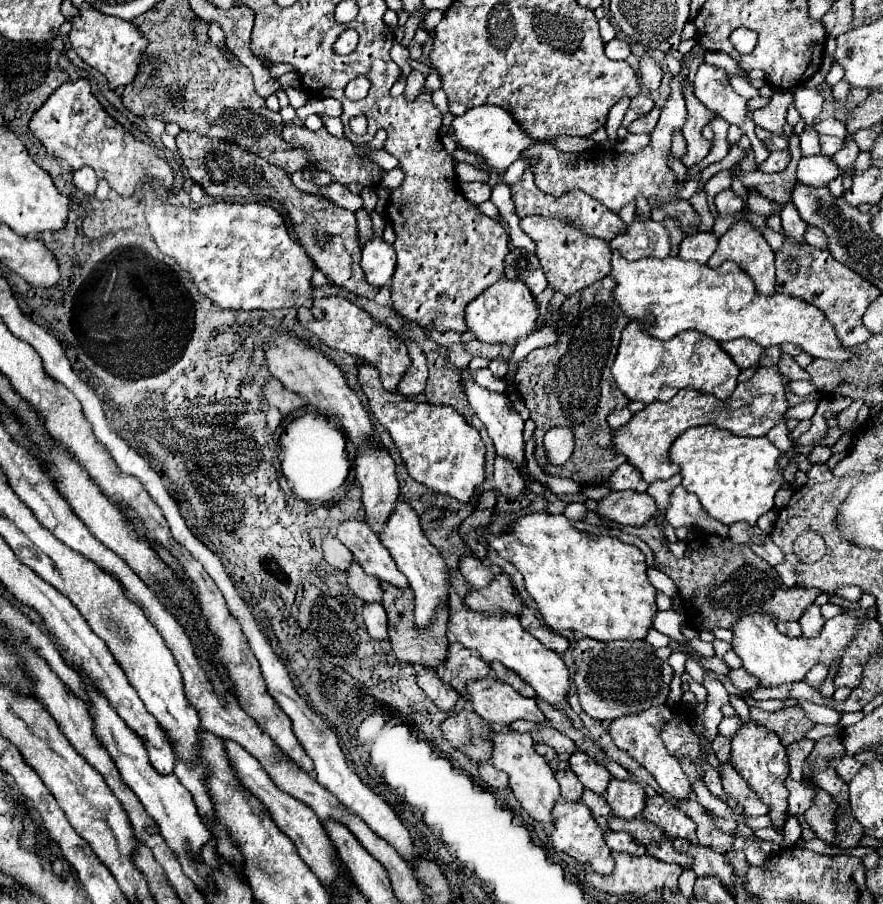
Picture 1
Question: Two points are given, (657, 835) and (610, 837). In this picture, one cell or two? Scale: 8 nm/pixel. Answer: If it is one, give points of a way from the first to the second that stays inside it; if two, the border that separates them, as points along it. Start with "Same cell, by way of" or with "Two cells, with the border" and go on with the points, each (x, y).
Two cells, with the border (610, 829), (612, 831), (626, 832), (627, 834), (630, 834), (639, 844), (642, 844), (646, 847)

